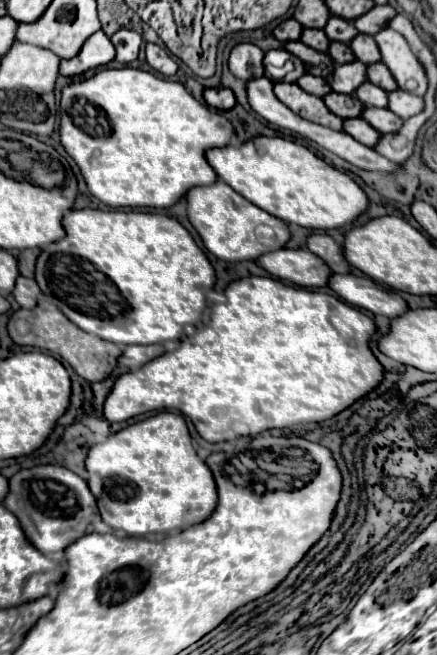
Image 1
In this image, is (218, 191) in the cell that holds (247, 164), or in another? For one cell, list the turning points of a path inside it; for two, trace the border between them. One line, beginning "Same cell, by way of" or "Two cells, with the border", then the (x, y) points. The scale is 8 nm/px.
Two cells, with the border (217, 179), (222, 179), (224, 183), (230, 185), (236, 193), (245, 197), (250, 203), (287, 224)

